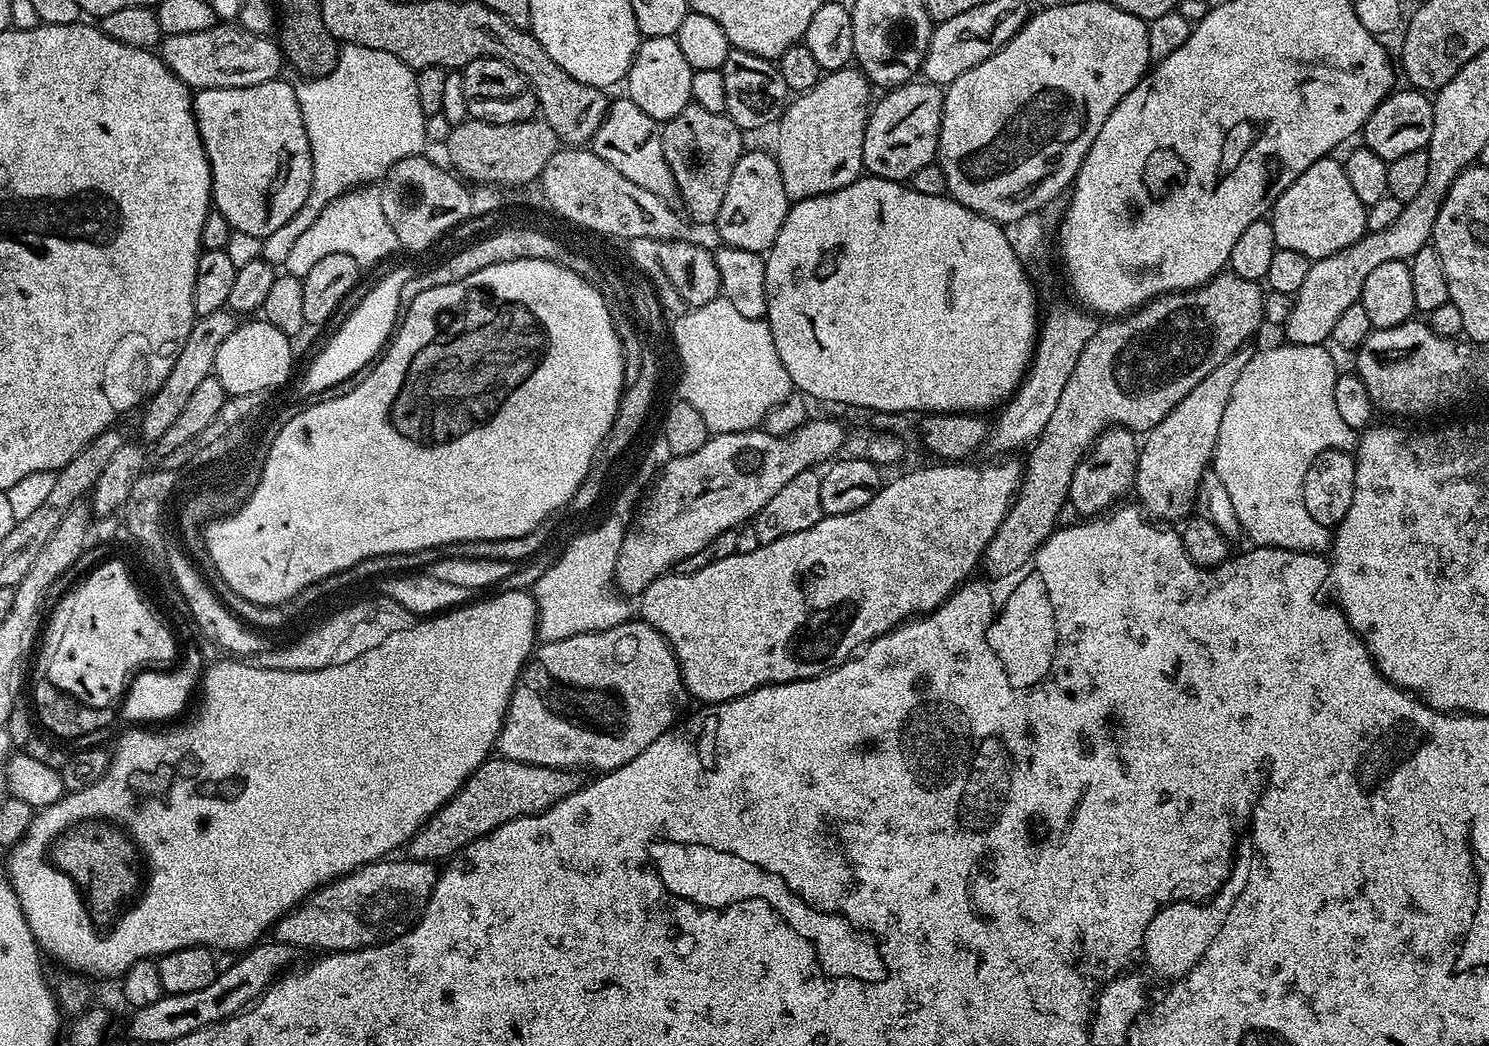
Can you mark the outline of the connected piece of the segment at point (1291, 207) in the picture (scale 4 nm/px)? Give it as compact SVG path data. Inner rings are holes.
M1336 158L1316 160L1310 170L1302 170L1298 178L1276 200L1270 213L1277 248L1306 254L1308 260L1321 260L1338 250L1346 250L1368 231L1368 209L1354 194L1343 163Z

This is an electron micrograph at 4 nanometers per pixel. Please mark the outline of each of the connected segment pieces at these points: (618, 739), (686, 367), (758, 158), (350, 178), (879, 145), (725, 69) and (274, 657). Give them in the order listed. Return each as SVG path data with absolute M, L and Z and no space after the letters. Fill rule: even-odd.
M639 619L636 620L630 621L629 624L613 623L601 632L574 634L574 638L562 638L558 642L549 644L541 643L533 651L516 680L508 709L504 715L504 725L500 736L496 739L496 748L503 759L526 762L534 766L550 766L551 768L571 768L573 770L593 768L593 773L596 774L612 772L618 766L626 766L626 762L638 758L638 754L642 754L646 750L646 746L650 746L650 742L654 742L654 738L658 738L663 732L668 731L681 719L680 711L683 710L684 703L689 703L690 697L680 673L680 663L676 661L676 656L664 635Z
M720 294L698 309L677 315L673 321L670 336L682 366L678 394L699 412L711 435L753 431L769 410L793 395L792 379L778 357L765 319L743 317Z
M748 150L740 155L734 174L730 174L730 186L726 186L726 198L722 198L722 210L718 210L714 231L720 235L721 245L764 254L771 248L774 238L778 238L789 207L775 155L771 151Z
M344 44L340 50L340 56L336 59L334 70L328 76L323 76L316 80L300 80L295 83L296 93L298 94L298 106L302 111L302 118L306 126L306 134L310 142L310 150L312 151L312 185L310 186L310 194L306 198L306 202L302 204L302 210L298 210L298 214L294 214L294 218L290 218L290 222L286 222L286 226L282 226L278 230L274 230L274 234L263 237L261 246L261 257L266 263L273 266L284 266L286 258L289 257L290 250L293 249L294 242L298 237L305 233L310 226L314 225L322 210L330 202L334 202L336 198L344 192L359 188L363 185L371 185L373 182L383 181L384 175L390 170L390 166L394 166L394 162L398 162L407 156L418 156L425 151L424 149L424 123L426 117L422 110L422 102L418 102L418 86L416 85L416 72L406 67L398 58L394 58L394 54L386 54L386 50L374 50L370 46L362 46L361 44Z
M909 82L885 91L881 96L884 97L881 100L879 97L868 113L862 146L864 166L871 175L908 182L922 166L937 159L944 94L941 85Z
M732 48L719 70L726 86L726 114L740 129L748 133L779 121L790 103L790 89L773 61Z
M377 595L376 600L360 600L349 608L340 608L333 616L328 616L313 632L297 638L293 644L285 648L269 647L267 652L258 656L261 668L270 670L286 670L287 672L309 672L322 670L330 666L338 666L346 658L344 652L349 648L352 656L361 656L369 648L386 642L390 634L398 634L398 630L406 630L413 624L414 616L406 611L398 602L386 596Z

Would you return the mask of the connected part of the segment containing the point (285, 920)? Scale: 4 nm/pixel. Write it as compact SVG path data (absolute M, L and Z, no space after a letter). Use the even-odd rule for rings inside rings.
M400 858L376 860L317 888L274 925L275 939L294 950L321 948L319 951L324 954L373 948L387 940L397 940L423 914L436 885L438 868L427 860L396 859Z

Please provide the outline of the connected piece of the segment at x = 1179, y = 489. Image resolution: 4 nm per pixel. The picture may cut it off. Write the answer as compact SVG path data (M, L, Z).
M1248 346L1234 350L1226 362L1210 370L1210 374L1206 374L1206 378L1202 378L1202 382L1198 382L1198 386L1194 386L1194 390L1190 390L1190 394L1186 394L1186 398L1182 398L1182 402L1178 402L1178 406L1147 433L1145 440L1148 441L1145 444L1143 441L1136 467L1134 496L1136 492L1143 511L1153 521L1183 521L1193 511L1198 486L1216 455L1218 426L1222 426L1226 402L1230 402L1234 382L1242 378L1242 370L1246 370L1246 362L1250 362L1252 354L1253 349Z

